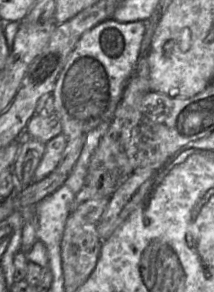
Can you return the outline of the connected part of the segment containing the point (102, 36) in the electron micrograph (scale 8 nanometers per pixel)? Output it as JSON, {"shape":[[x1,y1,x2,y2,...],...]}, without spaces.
{"shape":[[113,19,86,31,77,42,52,91,55,113,62,123,62,133,69,139,110,122,135,70,141,42,146,31,144,21,122,23]]}

